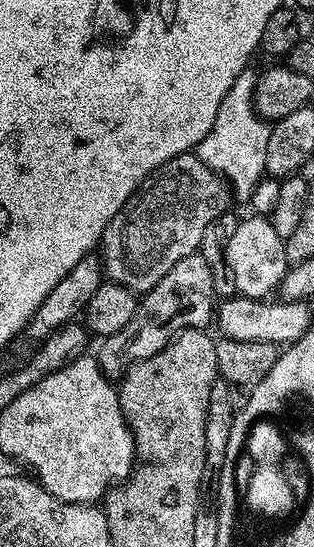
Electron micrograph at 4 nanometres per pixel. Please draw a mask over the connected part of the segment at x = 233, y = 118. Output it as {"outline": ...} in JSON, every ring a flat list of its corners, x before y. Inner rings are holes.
{"outline":[[247,67,237,76,232,87,225,93,220,102,216,119,208,136,196,148,198,158,207,169,220,174,231,186,233,195,247,201,257,183,263,179,266,168,267,144,270,126,254,110,254,90,257,82,257,71]]}

